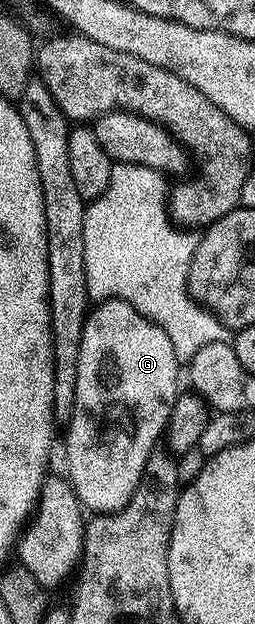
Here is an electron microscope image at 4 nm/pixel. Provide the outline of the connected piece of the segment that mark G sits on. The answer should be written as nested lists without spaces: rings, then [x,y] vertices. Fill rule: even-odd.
[[[101,300],[89,311],[84,322],[80,353],[78,354],[76,401],[74,402],[72,417],[66,421],[68,433],[64,436],[64,460],[68,463],[66,479],[72,485],[73,490],[76,491],[76,496],[80,499],[81,505],[89,513],[103,514],[106,512],[117,512],[126,506],[126,502],[130,502],[130,498],[142,478],[142,470],[146,466],[146,458],[150,458],[150,454],[157,451],[158,444],[156,444],[156,439],[159,436],[161,439],[165,435],[168,427],[168,419],[178,395],[176,383],[179,382],[180,376],[182,380],[182,364],[181,361],[176,359],[174,345],[171,344],[170,338],[166,338],[166,330],[162,330],[157,324],[150,322],[142,314],[138,314],[138,310],[134,310],[134,306],[130,306],[121,300]]]

